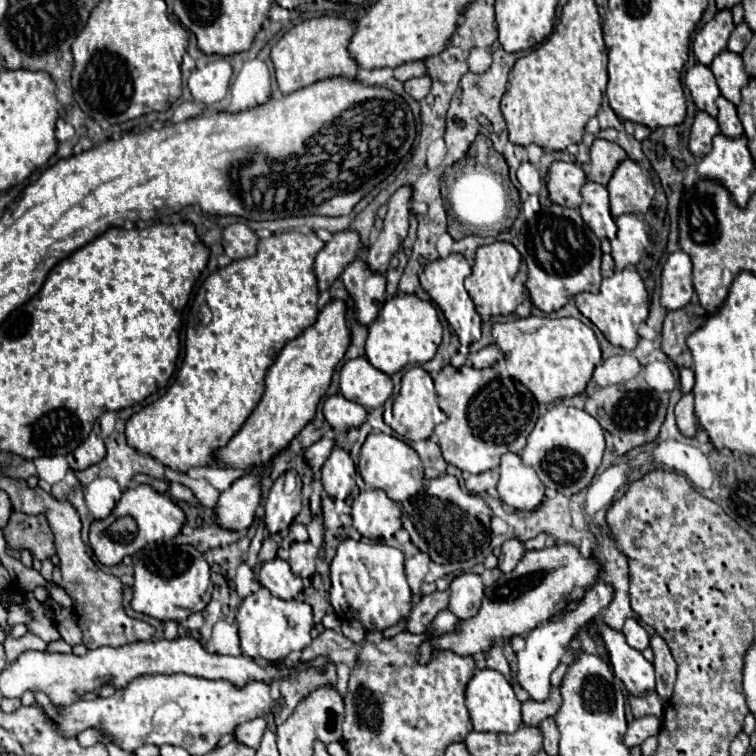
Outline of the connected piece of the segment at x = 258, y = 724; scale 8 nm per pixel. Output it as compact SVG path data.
M254 718L250 722L244 722L240 724L236 730L234 730L234 740L244 744L244 746L250 746L250 748L258 748L258 740L262 738L266 730L266 720L264 718Z

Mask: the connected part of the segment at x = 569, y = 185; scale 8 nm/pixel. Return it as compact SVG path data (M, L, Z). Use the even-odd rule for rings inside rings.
M554 162L548 172L548 194L554 204L578 208L582 204L580 188L586 182L584 170L574 162Z

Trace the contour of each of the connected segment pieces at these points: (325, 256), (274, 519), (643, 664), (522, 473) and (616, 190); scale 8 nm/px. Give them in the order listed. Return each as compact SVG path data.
M344 230L332 236L332 240L318 252L314 262L320 292L326 292L332 286L332 282L344 272L344 268L354 262L358 250L360 250L358 232Z
M296 474L280 476L264 502L264 524L270 534L286 530L302 508L302 484Z
M602 632L614 674L624 682L632 696L644 696L654 690L654 666L634 648L630 648L620 632Z
M508 452L502 456L502 462L500 462L498 494L500 494L500 500L514 510L534 510L544 498L544 484L538 480L538 474L534 472L534 468L522 464L518 454Z
M626 158L616 168L608 184L608 192L610 212L614 218L618 218L622 214L646 214L654 196L654 186L644 176L642 168L634 160Z

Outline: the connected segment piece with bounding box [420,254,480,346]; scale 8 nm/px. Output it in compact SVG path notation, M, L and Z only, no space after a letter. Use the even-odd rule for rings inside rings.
M450 254L448 258L438 258L438 260L430 262L420 276L422 288L440 306L440 310L444 312L450 328L460 338L462 346L468 346L468 344L480 340L480 316L478 316L478 312L474 308L474 302L470 300L470 296L464 288L464 278L470 276L470 272L472 272L470 264L466 262L466 258L462 254Z

